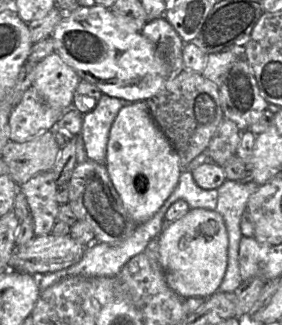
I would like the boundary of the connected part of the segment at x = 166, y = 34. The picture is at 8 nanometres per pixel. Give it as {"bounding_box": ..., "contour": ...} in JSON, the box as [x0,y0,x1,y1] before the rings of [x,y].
{"bounding_box":[141,18,185,79],"contour":[[[164,18],[147,21],[141,33],[155,46],[159,56],[169,67],[169,79],[177,77],[183,70],[182,49],[185,43]]]}

